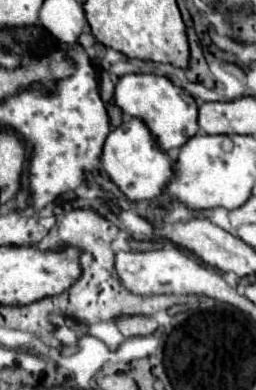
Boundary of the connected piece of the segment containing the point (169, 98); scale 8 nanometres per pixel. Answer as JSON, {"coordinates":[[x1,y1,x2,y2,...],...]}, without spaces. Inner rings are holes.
{"coordinates":[[122,75,114,87,114,103,122,113,146,123,162,151,182,147,198,133,198,103,194,97,160,75]]}

